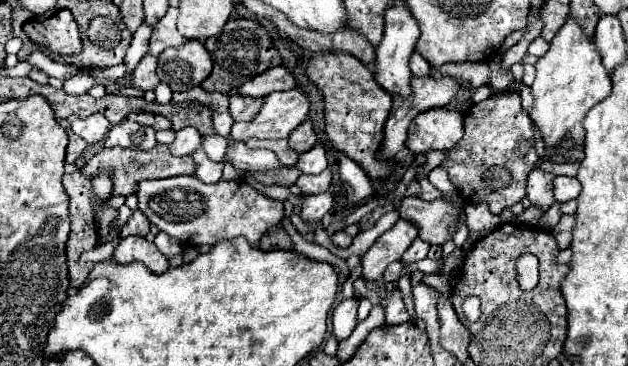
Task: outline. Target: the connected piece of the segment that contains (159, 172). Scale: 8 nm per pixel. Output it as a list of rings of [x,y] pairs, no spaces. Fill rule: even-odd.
[[[157,143],[151,151],[123,149],[123,147],[103,149],[101,153],[93,155],[83,167],[83,173],[87,177],[97,175],[99,171],[111,171],[111,175],[113,175],[113,195],[131,195],[131,193],[137,191],[139,181],[143,181],[143,179],[165,179],[165,177],[175,177],[175,175],[193,175],[195,173],[195,163],[189,157],[169,155],[167,145]]]

